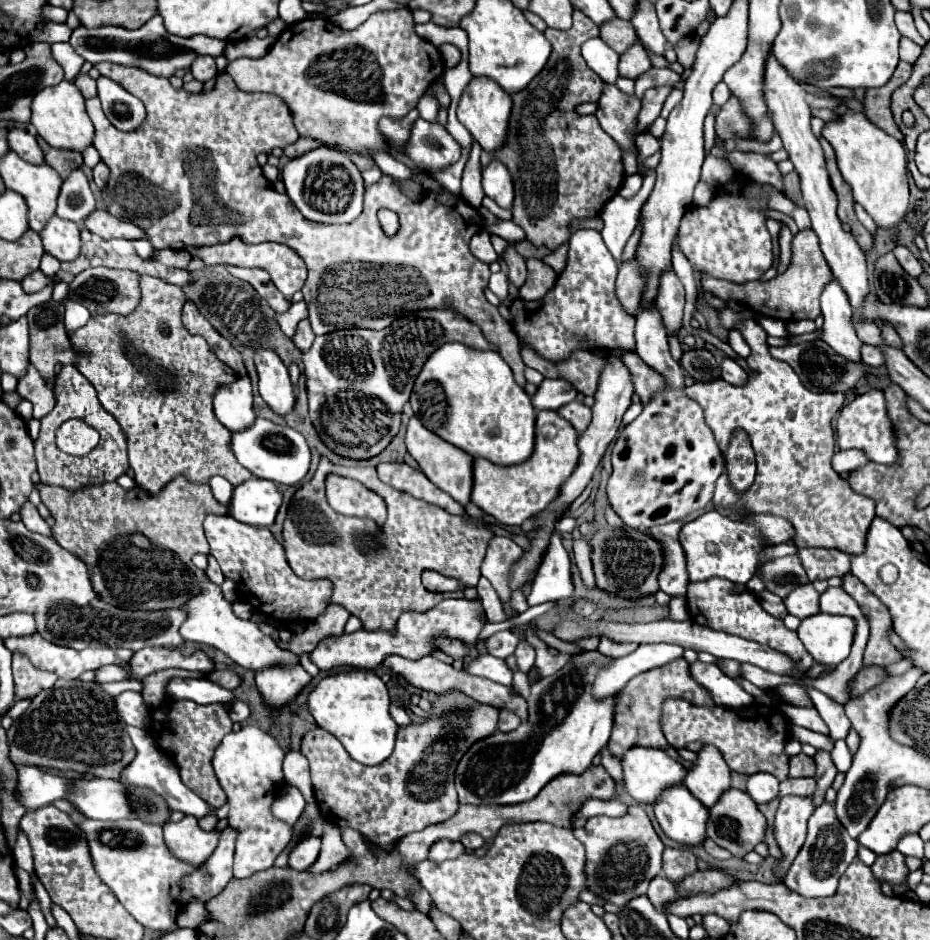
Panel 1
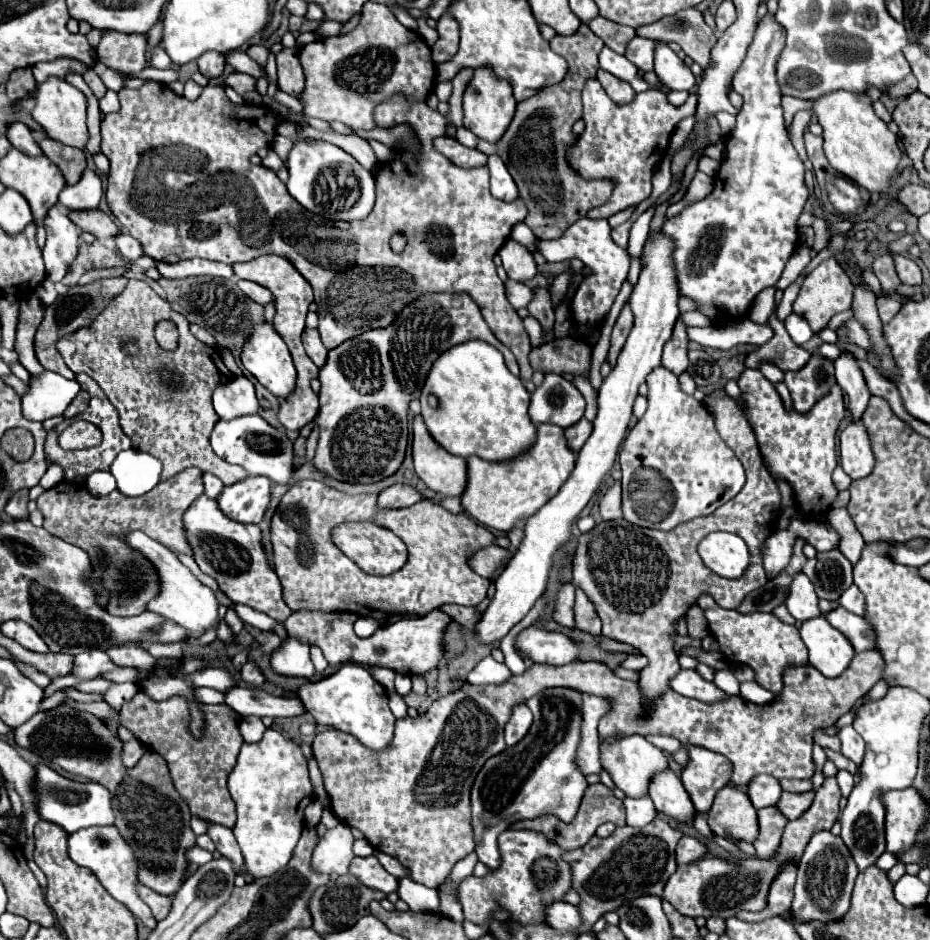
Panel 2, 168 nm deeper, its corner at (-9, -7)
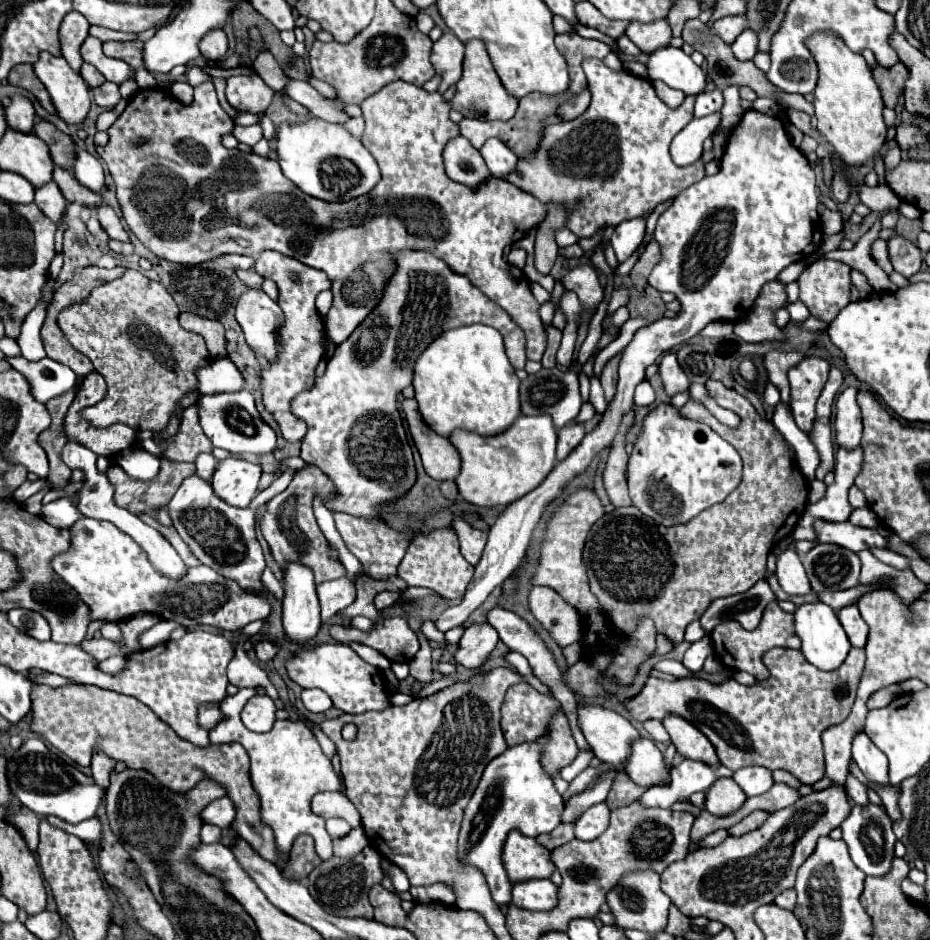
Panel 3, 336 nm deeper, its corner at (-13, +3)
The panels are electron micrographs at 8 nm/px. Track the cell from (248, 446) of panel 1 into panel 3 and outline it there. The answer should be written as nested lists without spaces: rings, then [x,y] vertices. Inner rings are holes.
[[[221,392],[215,396],[199,394],[197,400],[199,408],[199,426],[213,442],[213,446],[223,448],[231,454],[267,454],[275,450],[275,432],[261,420],[259,412],[255,410],[253,396],[243,392]]]

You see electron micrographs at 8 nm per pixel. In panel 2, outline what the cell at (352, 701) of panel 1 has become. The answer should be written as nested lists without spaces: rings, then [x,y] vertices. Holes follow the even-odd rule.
[[[345,664],[335,674],[319,682],[309,682],[301,686],[299,698],[317,724],[333,726],[335,730],[347,732],[373,752],[383,752],[391,744],[395,716],[389,710],[389,696],[387,690],[369,674],[367,668],[359,664]]]

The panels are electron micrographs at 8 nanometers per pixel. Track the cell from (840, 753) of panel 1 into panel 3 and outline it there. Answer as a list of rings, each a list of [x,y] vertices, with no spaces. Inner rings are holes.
[[[853,774],[847,778],[847,794],[849,794],[849,798],[851,798],[855,804],[859,804],[859,806],[867,808],[867,804],[869,804],[867,786],[865,786],[865,784],[861,784]]]

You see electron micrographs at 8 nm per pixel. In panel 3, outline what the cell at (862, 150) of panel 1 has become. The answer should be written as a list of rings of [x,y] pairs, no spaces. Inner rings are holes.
[[[831,30],[813,32],[807,40],[809,52],[815,56],[819,78],[815,88],[815,116],[819,120],[817,130],[831,142],[837,154],[847,164],[863,164],[885,144],[887,126],[883,122],[883,102],[881,92],[873,80],[871,68],[865,58],[857,52],[851,52],[845,42]]]

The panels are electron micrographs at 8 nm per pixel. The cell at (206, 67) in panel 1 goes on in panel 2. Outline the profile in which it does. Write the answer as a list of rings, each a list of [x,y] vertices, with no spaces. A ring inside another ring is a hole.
[[[207,52],[197,60],[197,64],[199,64],[199,72],[203,76],[219,78],[223,74],[223,68],[225,68],[225,58],[219,52]]]

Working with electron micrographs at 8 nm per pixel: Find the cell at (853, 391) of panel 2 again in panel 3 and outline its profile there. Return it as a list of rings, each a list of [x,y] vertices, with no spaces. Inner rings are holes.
[[[847,388],[837,400],[835,412],[835,444],[853,450],[861,442],[861,412],[855,402],[857,388]]]

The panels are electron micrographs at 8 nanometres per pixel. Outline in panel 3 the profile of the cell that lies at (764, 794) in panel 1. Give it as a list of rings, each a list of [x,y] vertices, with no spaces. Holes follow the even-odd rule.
[[[751,766],[751,768],[741,768],[733,772],[733,780],[743,788],[747,796],[759,796],[765,794],[773,786],[771,772],[761,766]]]

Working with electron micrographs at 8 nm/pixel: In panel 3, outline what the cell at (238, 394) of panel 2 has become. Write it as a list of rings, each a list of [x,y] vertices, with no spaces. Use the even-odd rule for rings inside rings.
[[[229,358],[213,360],[211,364],[199,368],[195,372],[199,380],[201,394],[215,394],[215,392],[237,392],[245,386],[245,380],[237,366]]]

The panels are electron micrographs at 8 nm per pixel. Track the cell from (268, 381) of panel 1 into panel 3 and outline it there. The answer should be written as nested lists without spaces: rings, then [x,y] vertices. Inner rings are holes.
[[[247,290],[235,304],[235,320],[245,332],[247,344],[265,360],[275,360],[277,330],[283,326],[283,310],[261,290]]]

